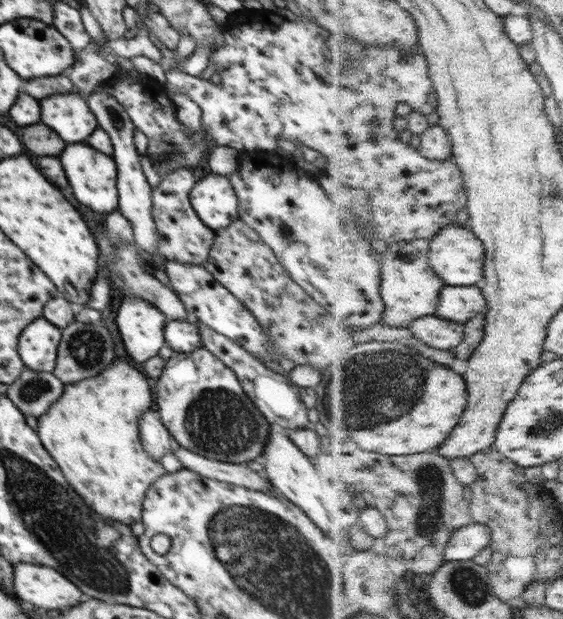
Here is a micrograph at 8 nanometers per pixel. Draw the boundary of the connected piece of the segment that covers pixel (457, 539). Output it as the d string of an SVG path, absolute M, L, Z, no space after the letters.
M475 521L454 533L446 551L446 563L470 561L494 541L494 531L490 525Z

